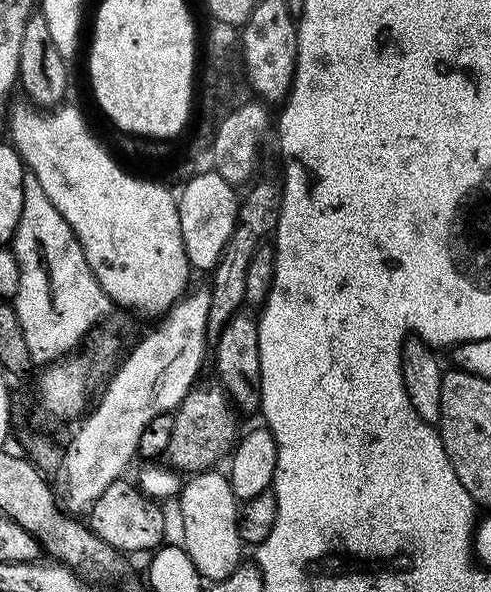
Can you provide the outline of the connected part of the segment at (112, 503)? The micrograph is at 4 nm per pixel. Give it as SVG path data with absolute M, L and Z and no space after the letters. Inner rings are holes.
M120 479L109 483L105 491L101 491L97 503L89 510L89 528L99 536L109 547L116 549L119 554L144 553L152 551L164 544L163 532L167 529L167 517L163 514L164 507L158 500L147 497L134 480Z

